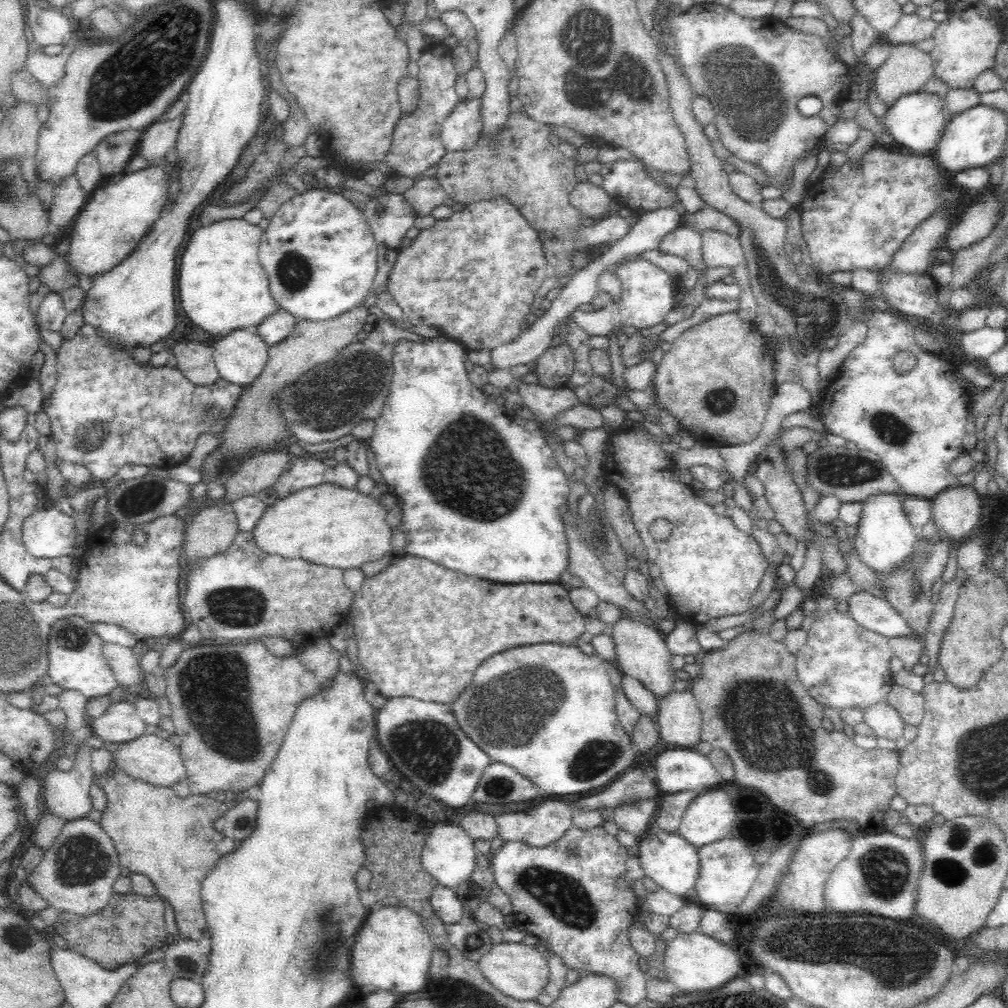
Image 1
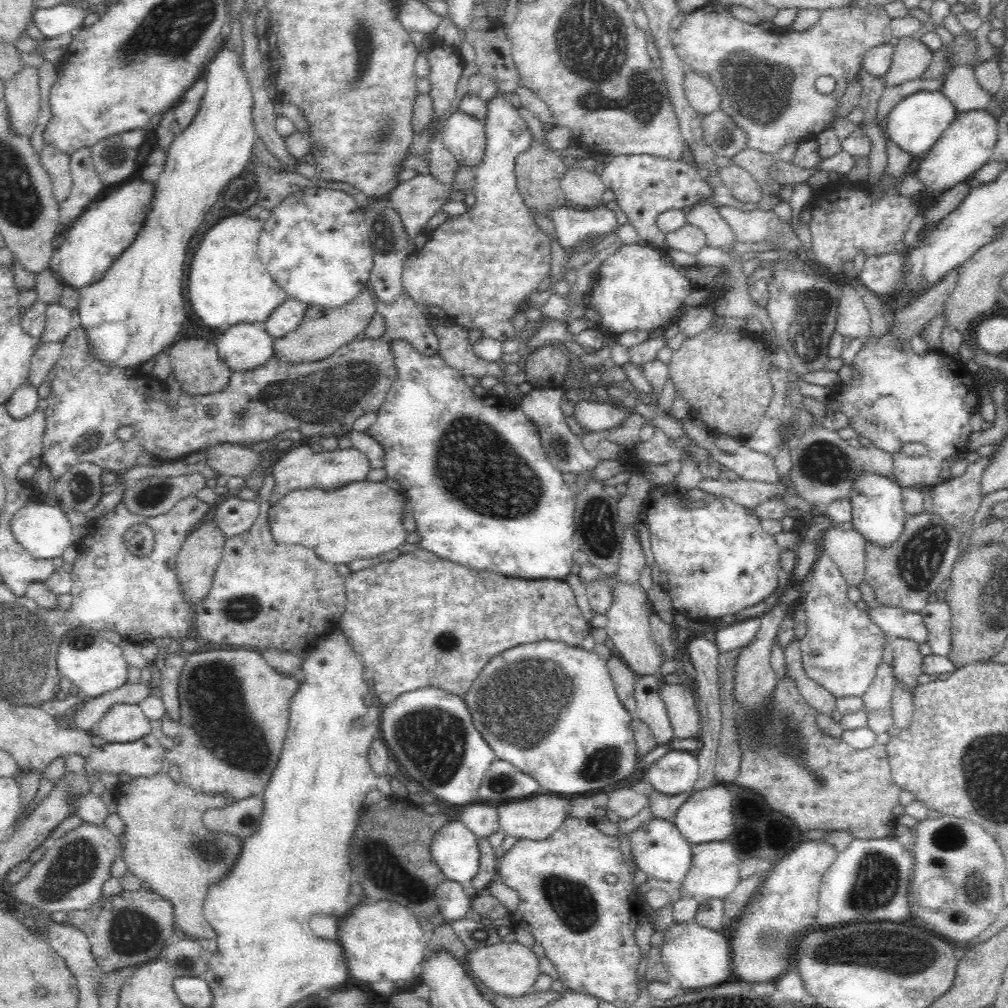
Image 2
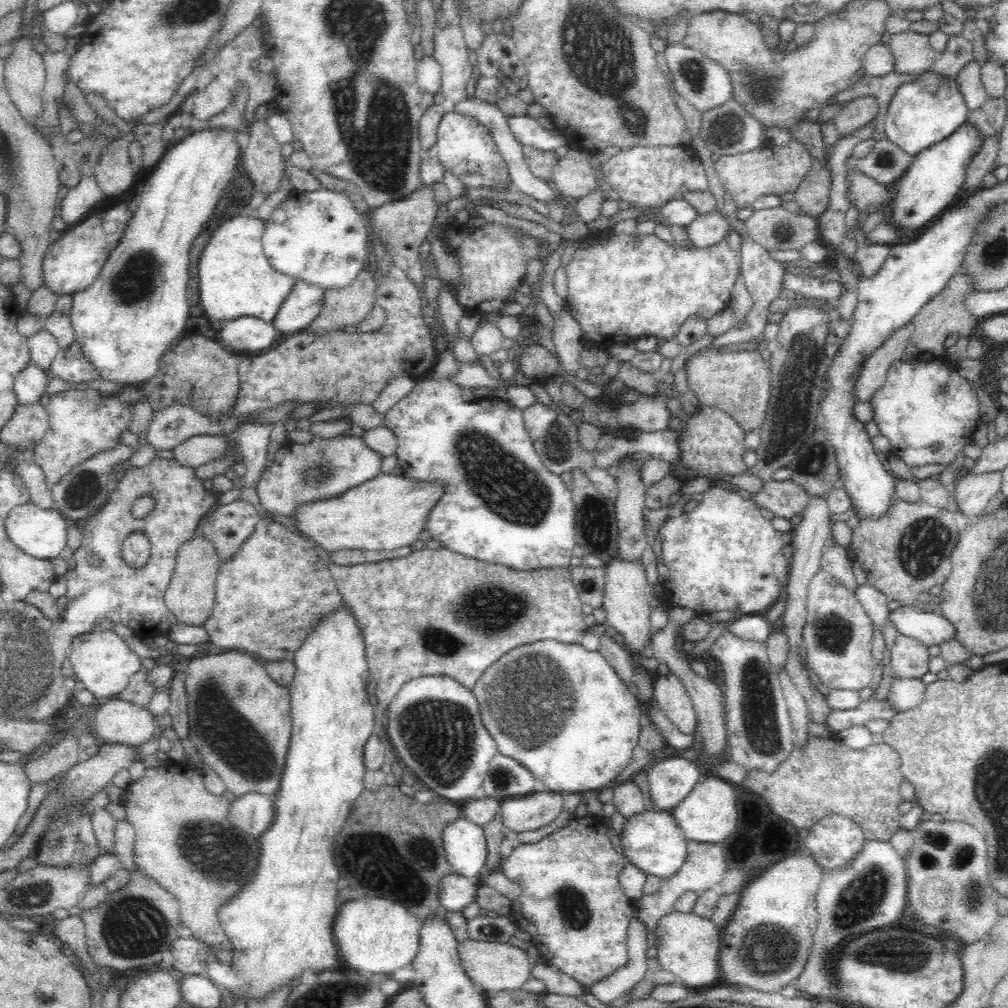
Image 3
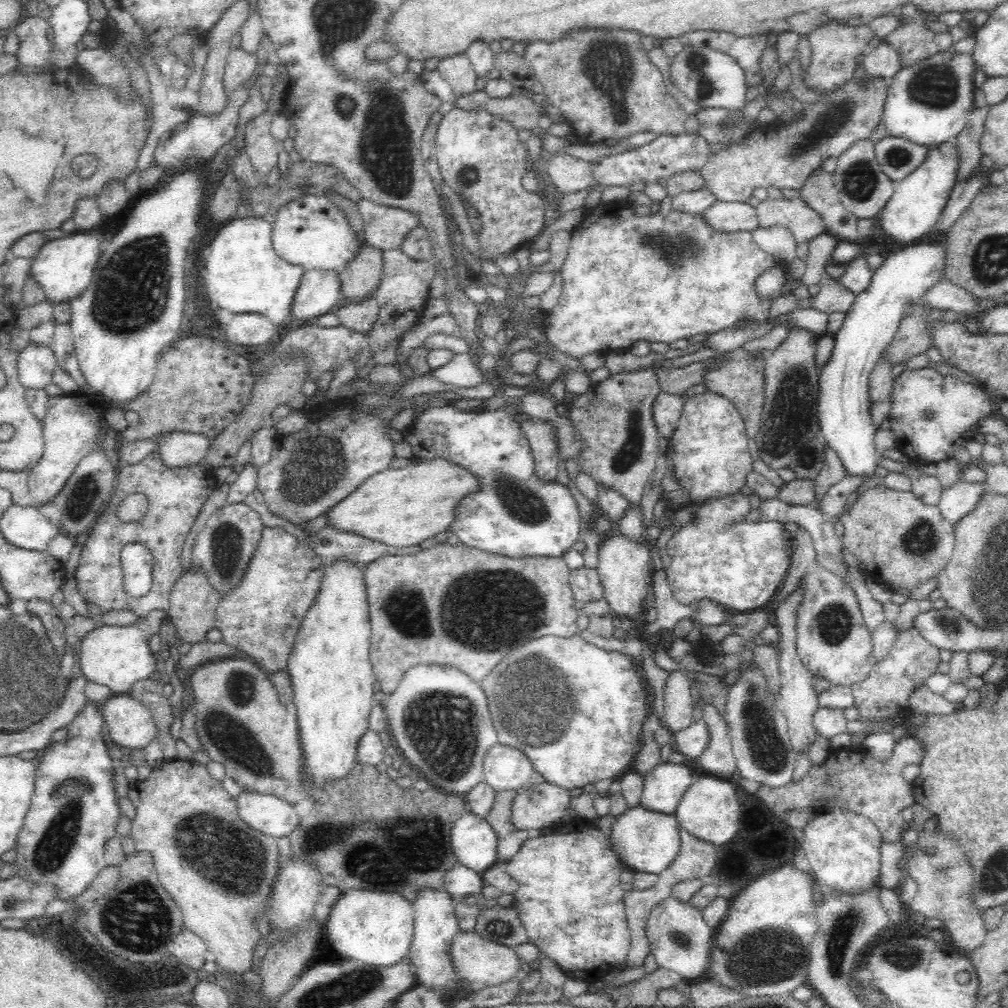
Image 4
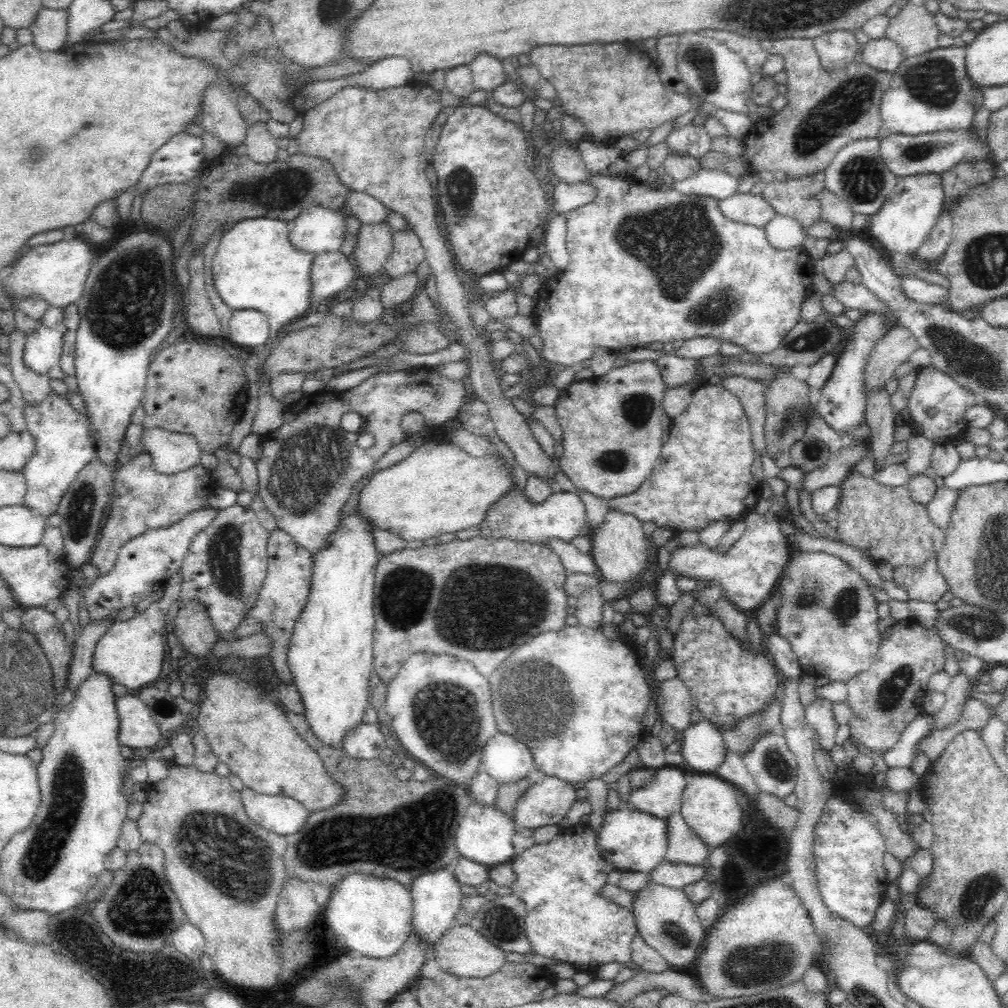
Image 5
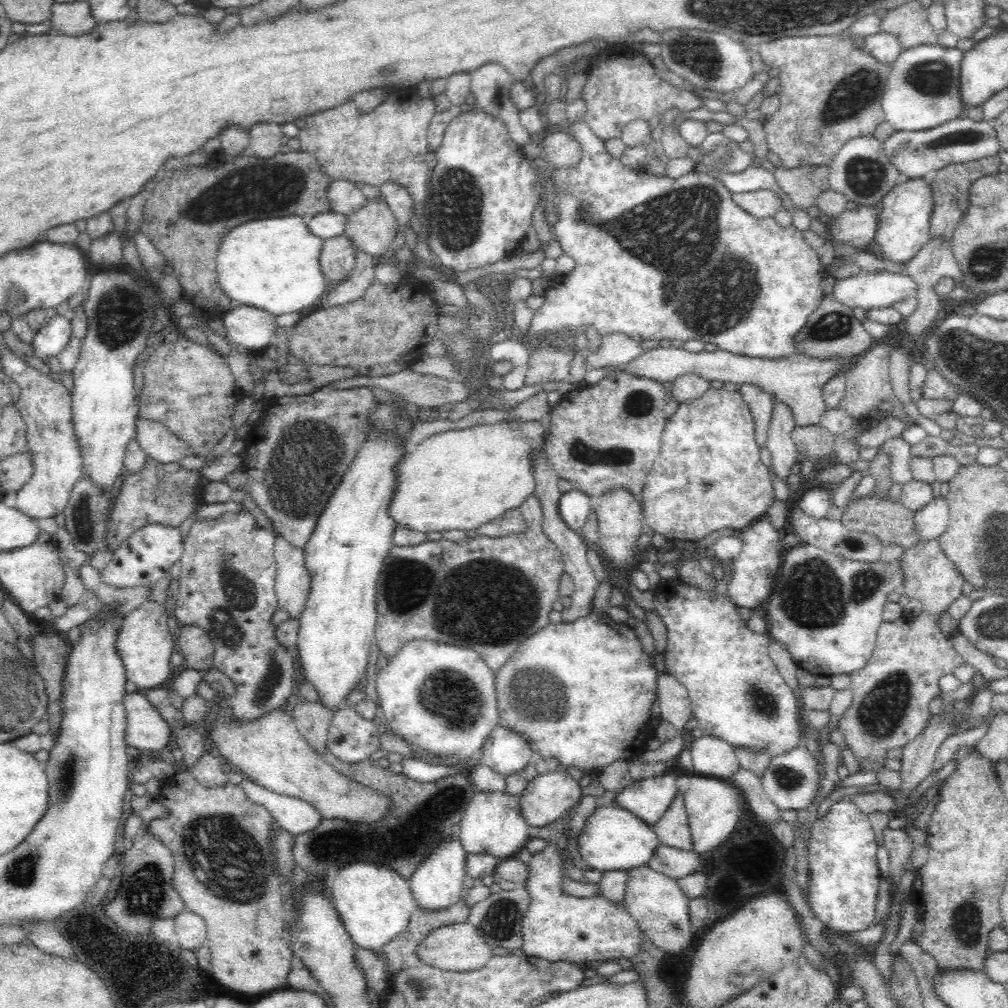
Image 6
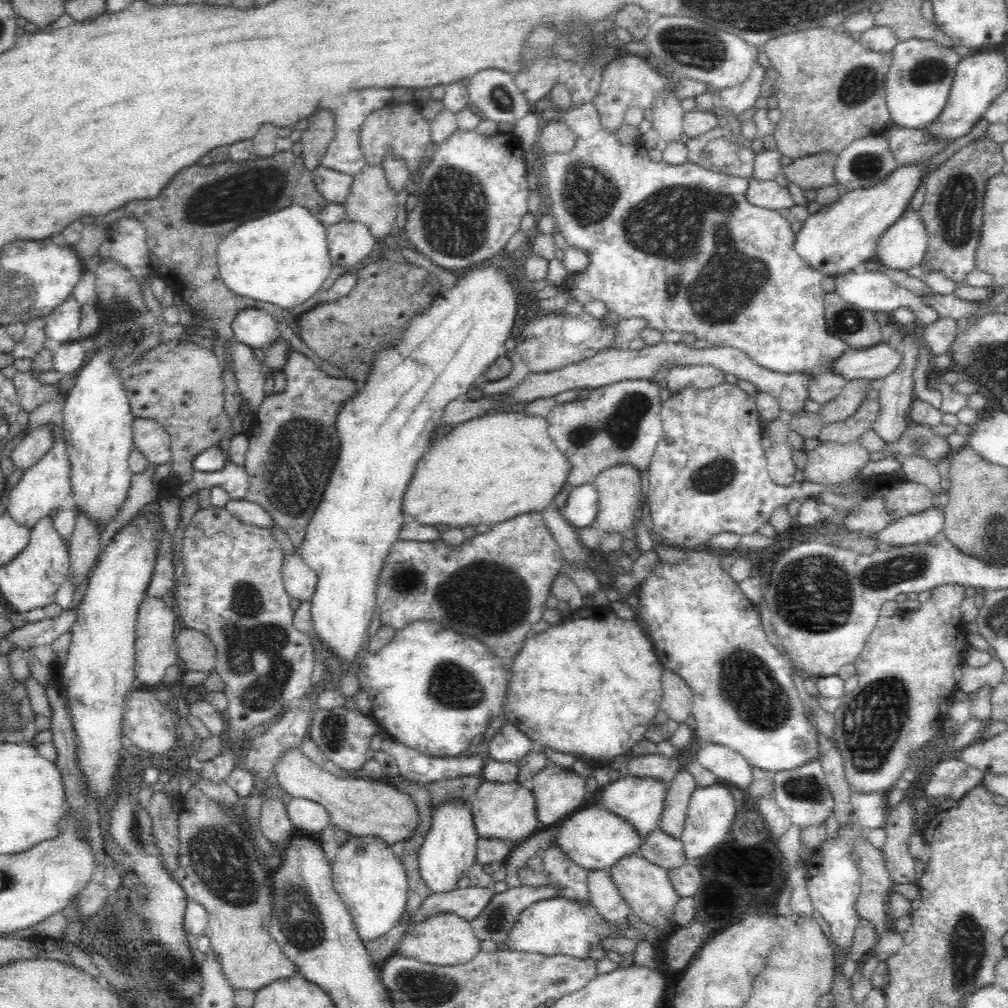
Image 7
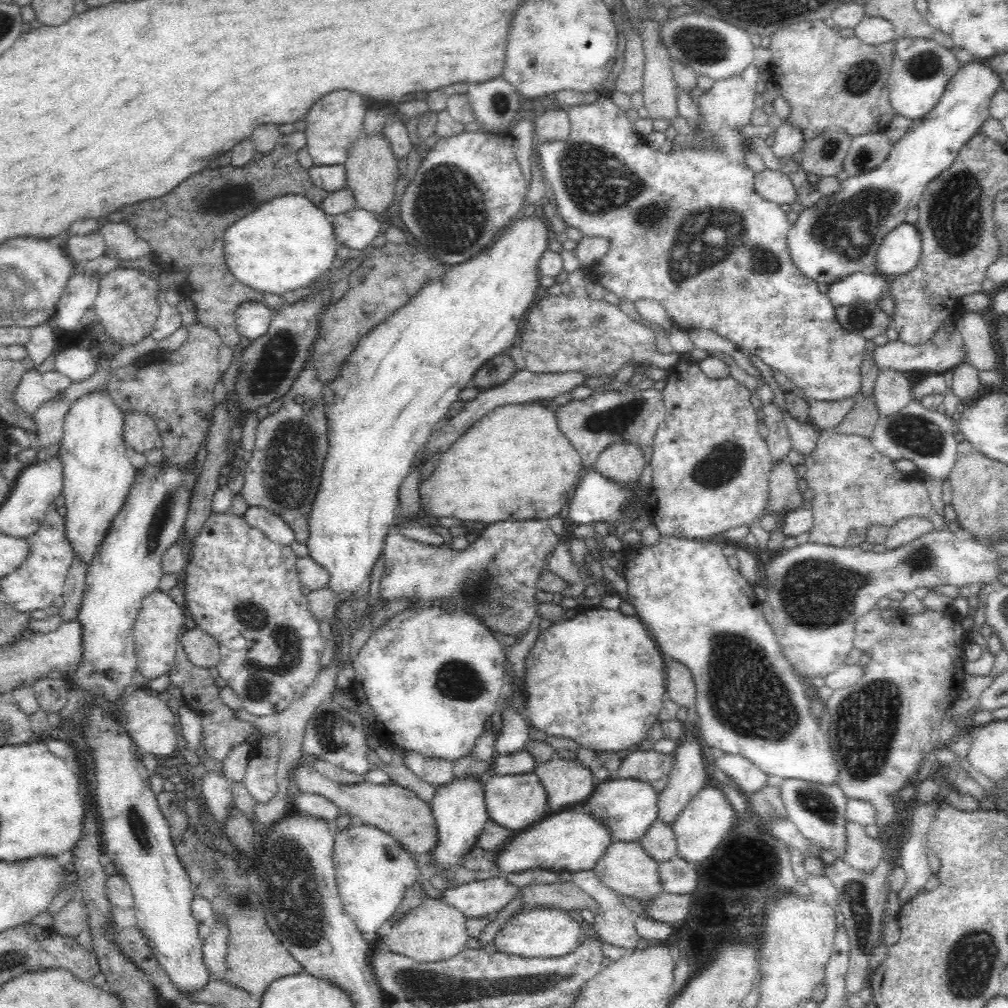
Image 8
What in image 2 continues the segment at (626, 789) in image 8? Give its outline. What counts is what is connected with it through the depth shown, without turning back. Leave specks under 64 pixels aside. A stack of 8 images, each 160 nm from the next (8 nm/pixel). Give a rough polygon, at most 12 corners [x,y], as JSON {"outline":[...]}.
{"outline":[[670,750],[645,769],[664,794],[688,792],[696,752]]}

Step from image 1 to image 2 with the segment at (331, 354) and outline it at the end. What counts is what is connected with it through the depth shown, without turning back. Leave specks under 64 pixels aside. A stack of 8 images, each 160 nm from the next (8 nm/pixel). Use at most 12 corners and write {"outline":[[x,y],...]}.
{"outline":[[364,287],[352,302],[308,306],[298,328],[273,339],[276,361],[328,358],[376,313]]}

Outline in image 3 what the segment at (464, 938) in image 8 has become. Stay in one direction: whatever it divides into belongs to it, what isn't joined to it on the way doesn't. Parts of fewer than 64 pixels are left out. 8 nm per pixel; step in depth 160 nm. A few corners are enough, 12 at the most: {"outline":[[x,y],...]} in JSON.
{"outline":[[468,939],[462,966],[488,995],[521,989],[533,964],[526,950]]}

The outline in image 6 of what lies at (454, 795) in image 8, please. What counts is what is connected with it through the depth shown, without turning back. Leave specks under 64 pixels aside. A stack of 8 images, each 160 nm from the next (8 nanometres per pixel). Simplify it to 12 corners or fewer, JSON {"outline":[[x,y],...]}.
{"outline":[[459,837],[440,841],[408,880],[418,910],[463,900]]}

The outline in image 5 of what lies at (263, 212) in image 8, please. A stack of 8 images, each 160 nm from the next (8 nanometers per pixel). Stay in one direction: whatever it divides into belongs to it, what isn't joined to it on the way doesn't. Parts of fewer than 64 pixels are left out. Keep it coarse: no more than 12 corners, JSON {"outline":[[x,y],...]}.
{"outline":[[250,218],[221,236],[213,286],[270,328],[302,318],[314,255],[289,222]]}

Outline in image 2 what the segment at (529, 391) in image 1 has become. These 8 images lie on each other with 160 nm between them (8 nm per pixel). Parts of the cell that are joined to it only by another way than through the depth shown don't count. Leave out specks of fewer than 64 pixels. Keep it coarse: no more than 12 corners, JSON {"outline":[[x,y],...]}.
{"outline":[[534,387],[520,409],[560,473],[586,474],[593,458],[562,413],[564,388]]}

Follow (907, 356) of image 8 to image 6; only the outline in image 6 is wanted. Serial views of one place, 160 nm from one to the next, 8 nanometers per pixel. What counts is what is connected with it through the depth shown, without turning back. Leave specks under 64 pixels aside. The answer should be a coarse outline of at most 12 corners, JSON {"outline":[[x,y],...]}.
{"outline":[[658,347],[620,366],[674,382],[683,374],[750,383],[822,426],[822,387],[854,358],[780,358]]}

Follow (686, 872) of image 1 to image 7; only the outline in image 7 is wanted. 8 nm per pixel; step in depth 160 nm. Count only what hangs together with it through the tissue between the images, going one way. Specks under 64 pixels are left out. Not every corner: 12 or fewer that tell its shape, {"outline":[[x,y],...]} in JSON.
{"outline":[[600,805],[551,827],[553,844],[588,871],[638,855],[644,838]]}

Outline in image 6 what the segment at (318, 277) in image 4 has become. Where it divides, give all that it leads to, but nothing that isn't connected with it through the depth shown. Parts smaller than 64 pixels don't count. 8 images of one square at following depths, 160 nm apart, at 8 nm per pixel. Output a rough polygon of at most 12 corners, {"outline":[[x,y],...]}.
{"outline":[[344,234],[323,242],[329,287],[349,277],[356,246]]}

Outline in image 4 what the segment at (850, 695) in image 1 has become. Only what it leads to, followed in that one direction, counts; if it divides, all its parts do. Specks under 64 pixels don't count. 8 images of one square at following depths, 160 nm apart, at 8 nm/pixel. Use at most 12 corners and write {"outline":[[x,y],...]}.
{"outline":[[815,564],[803,578],[797,651],[831,686],[876,664],[854,591]]}

